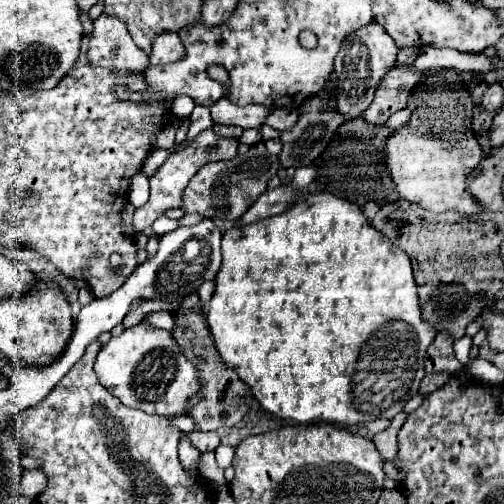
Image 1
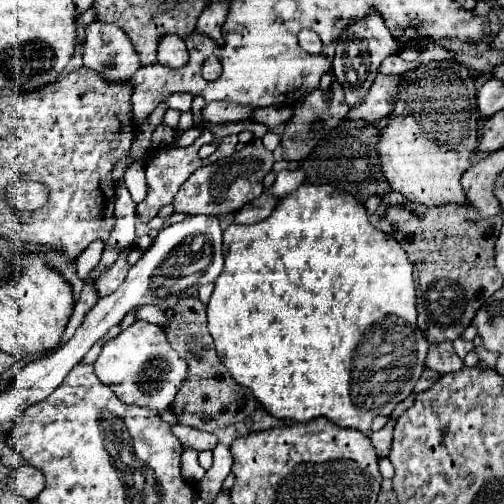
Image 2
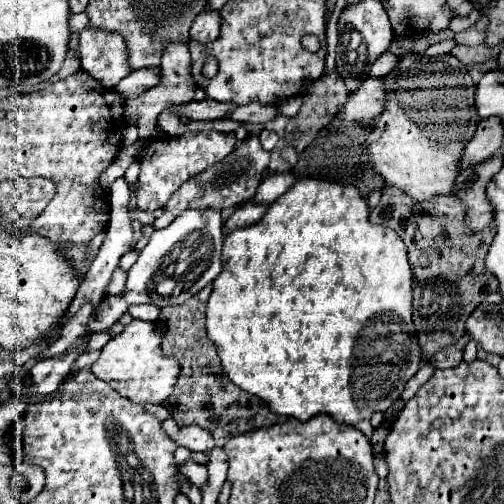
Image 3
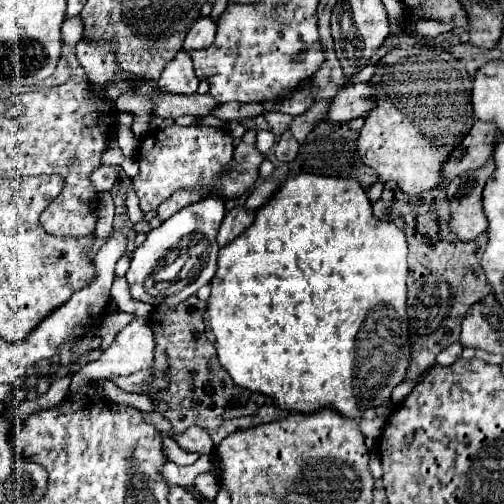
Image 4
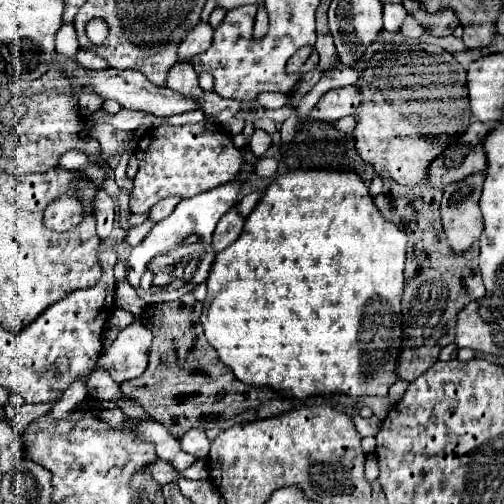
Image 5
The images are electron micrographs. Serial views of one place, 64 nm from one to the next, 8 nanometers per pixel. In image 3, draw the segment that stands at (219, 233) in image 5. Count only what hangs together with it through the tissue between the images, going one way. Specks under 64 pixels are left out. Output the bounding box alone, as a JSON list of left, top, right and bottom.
[224,202,268,234]

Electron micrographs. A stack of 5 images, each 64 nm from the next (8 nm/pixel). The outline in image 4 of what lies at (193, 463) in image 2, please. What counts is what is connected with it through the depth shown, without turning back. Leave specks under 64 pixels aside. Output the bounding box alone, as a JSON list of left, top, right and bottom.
[194,472,218,500]

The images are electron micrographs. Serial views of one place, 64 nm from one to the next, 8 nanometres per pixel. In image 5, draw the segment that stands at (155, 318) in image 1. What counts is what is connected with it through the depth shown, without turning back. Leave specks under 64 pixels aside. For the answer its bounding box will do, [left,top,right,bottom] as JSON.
[114,280,148,318]

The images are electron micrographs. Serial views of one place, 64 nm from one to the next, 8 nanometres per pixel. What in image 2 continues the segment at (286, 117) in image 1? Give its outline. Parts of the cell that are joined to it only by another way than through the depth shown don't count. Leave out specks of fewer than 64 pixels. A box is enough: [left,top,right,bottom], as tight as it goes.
[256,106,292,128]

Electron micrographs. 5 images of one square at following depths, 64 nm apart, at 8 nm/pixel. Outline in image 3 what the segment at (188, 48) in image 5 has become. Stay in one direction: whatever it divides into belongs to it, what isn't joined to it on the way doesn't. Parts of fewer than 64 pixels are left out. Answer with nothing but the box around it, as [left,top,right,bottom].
[190,10,220,44]

